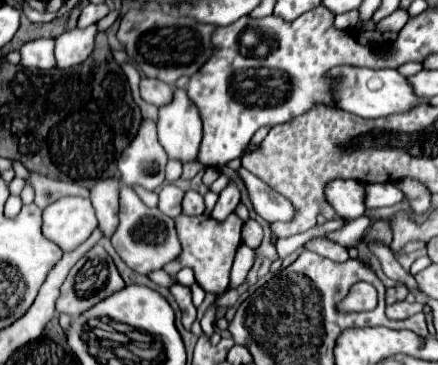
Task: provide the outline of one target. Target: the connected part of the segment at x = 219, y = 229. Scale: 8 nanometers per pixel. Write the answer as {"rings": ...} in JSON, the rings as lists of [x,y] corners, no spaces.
{"rings":[[[180,214],[174,218],[176,222],[176,230],[178,230],[178,238],[182,242],[182,254],[180,258],[176,258],[176,262],[170,262],[164,270],[168,274],[176,274],[180,268],[188,266],[194,270],[196,274],[196,282],[212,294],[222,294],[228,284],[230,284],[230,268],[234,262],[234,254],[238,250],[238,246],[242,244],[242,224],[244,220],[238,214],[230,214],[226,220],[218,222],[212,216],[188,216],[188,214]]]}

